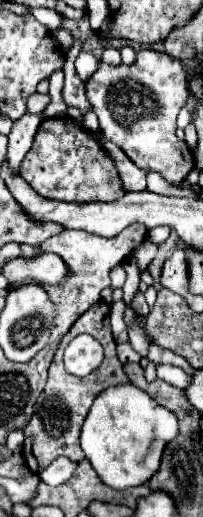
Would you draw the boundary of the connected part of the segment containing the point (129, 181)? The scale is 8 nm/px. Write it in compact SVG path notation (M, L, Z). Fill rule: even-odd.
M100 134L98 138L102 142L102 146L110 152L110 156L114 156L114 164L118 168L120 180L126 188L126 192L136 192L136 190L146 190L146 174L142 168L138 168L116 144L112 144L108 138L104 138Z

